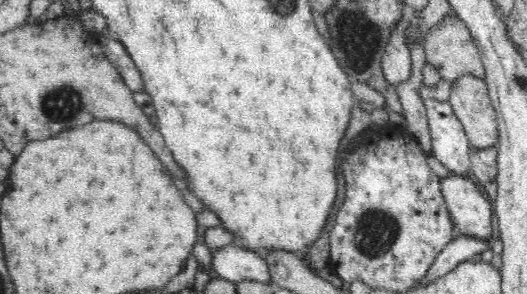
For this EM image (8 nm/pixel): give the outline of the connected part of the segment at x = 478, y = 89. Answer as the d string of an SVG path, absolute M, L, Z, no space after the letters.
M461 76L451 84L447 100L476 149L494 147L499 141L497 116L487 91L484 79Z

